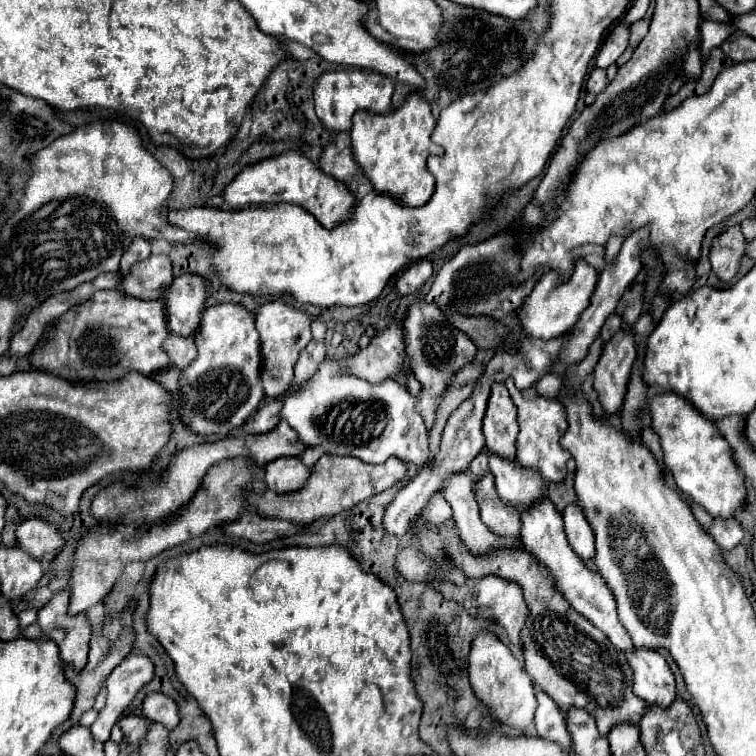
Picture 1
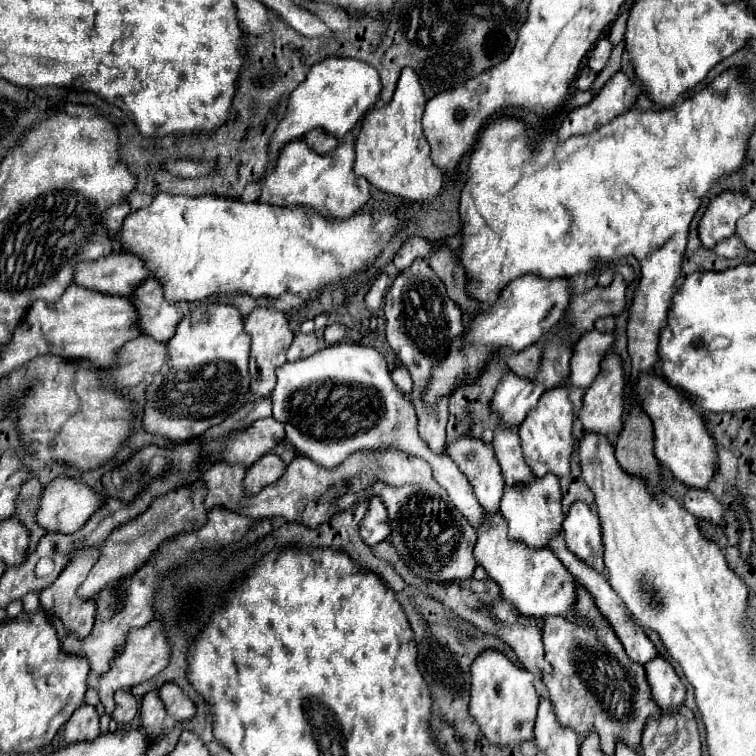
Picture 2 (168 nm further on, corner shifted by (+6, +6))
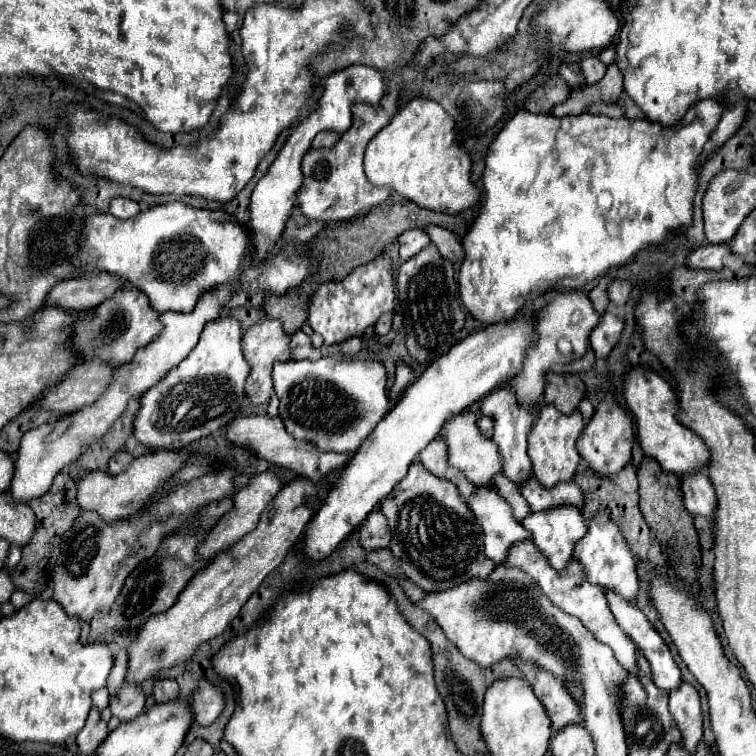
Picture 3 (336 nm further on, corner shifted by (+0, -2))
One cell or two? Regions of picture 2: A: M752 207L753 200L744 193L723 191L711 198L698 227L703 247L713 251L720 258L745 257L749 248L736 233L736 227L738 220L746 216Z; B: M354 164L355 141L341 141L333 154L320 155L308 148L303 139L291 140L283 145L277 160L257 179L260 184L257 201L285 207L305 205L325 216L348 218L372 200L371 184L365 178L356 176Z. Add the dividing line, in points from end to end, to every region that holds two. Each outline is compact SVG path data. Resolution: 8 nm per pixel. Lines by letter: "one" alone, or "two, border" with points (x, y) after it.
A: two, border (735, 233), (722, 239), (713, 250)
B: one

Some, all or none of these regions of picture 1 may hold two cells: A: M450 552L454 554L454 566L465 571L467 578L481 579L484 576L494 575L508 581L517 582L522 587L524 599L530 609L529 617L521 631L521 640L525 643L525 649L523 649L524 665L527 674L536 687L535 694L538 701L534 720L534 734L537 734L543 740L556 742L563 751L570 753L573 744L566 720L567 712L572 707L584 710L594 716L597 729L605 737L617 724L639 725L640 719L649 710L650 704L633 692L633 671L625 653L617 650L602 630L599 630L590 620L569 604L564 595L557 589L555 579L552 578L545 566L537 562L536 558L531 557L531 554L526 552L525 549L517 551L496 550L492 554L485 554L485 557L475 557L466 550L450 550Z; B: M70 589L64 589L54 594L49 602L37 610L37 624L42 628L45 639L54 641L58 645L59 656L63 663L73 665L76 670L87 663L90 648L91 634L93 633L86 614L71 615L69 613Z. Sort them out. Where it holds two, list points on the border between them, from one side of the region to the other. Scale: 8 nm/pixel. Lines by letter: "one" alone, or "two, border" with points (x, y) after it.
A: two, border (536, 689), (538, 688), (543, 691), (566, 713)
B: one

